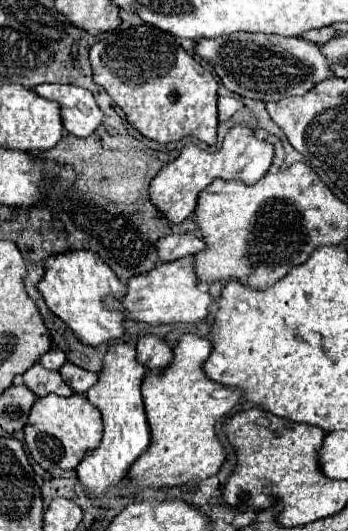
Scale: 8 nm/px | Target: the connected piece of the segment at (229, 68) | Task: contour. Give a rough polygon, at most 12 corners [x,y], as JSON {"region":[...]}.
{"region":[[233,33],[195,43],[223,85],[281,101],[331,77],[317,43]]}

